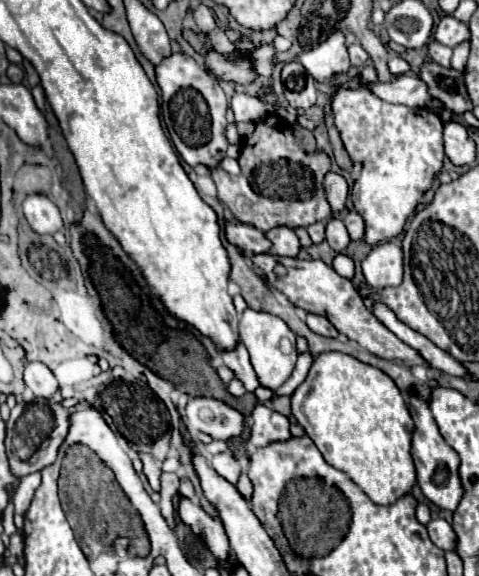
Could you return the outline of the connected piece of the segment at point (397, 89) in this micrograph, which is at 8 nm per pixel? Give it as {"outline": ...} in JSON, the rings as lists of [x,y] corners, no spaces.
{"outline":[[[414,73],[394,77],[392,83],[376,83],[372,85],[374,95],[390,103],[402,103],[408,107],[424,107],[430,93],[428,85]]]}

